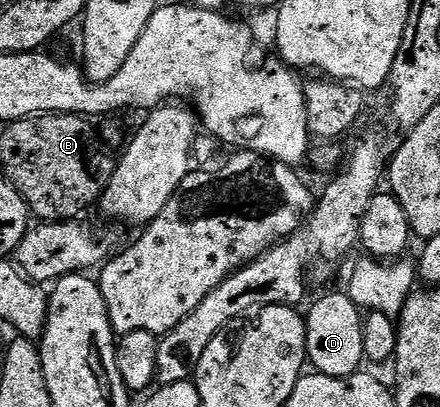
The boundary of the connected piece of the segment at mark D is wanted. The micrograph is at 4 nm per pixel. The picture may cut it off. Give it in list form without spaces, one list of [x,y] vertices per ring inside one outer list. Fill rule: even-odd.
[[[346,293],[326,295],[323,299],[316,300],[311,305],[310,312],[305,312],[304,318],[306,320],[306,358],[309,366],[317,374],[328,377],[345,377],[345,375],[355,374],[361,368],[358,366],[366,359],[364,337],[362,336],[364,315]]]

